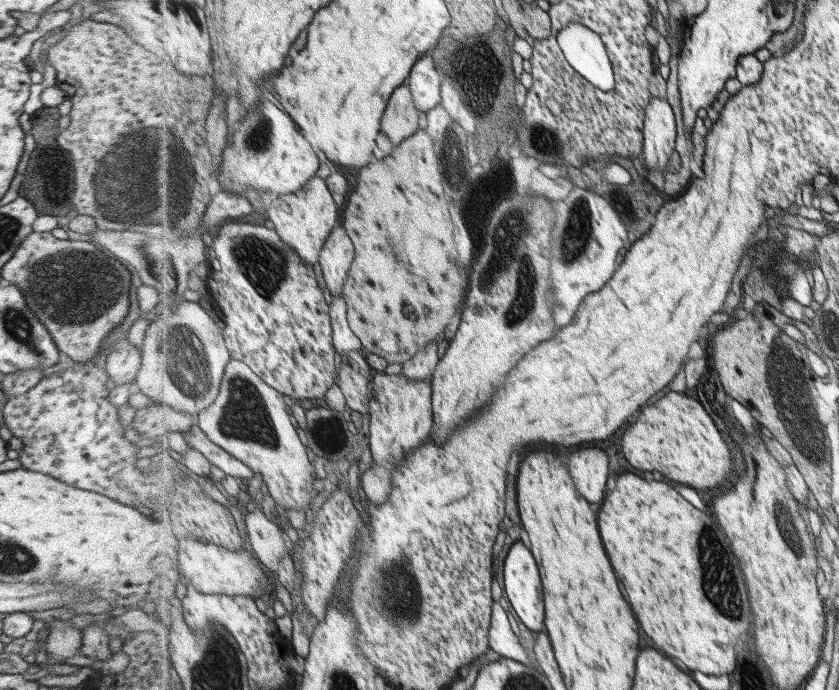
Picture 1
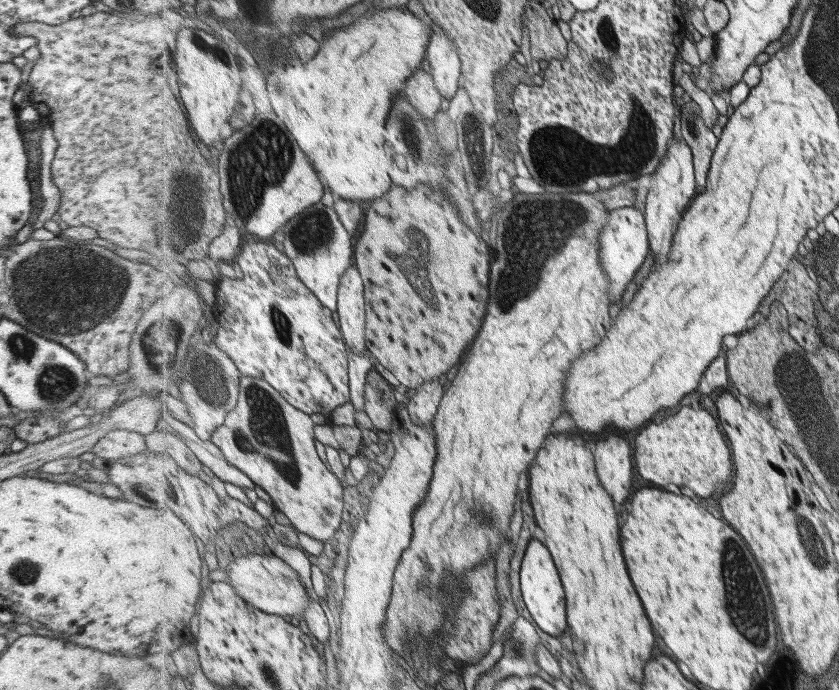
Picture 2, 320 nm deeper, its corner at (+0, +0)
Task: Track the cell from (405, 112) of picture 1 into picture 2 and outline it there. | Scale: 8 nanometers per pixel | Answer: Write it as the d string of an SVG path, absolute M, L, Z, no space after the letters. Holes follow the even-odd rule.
M423 70L415 72L415 76L407 80L404 95L409 100L409 104L415 106L417 112L432 121L441 111L441 104L445 100L441 92L437 90L433 76Z

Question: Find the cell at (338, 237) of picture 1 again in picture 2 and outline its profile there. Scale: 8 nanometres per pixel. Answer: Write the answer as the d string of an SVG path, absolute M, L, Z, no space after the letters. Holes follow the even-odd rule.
M352 263L341 279L338 294L340 327L347 346L361 355L367 350L367 310L365 310L365 284L359 270Z

